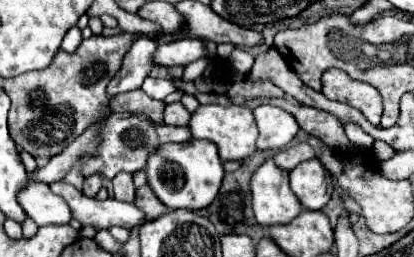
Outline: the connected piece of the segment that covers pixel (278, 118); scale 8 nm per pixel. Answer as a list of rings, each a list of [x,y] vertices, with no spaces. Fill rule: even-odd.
[[[261,105],[253,109],[257,127],[259,127],[259,137],[257,137],[257,149],[267,151],[267,149],[283,149],[291,143],[291,139],[297,135],[299,125],[295,119],[273,105]]]

